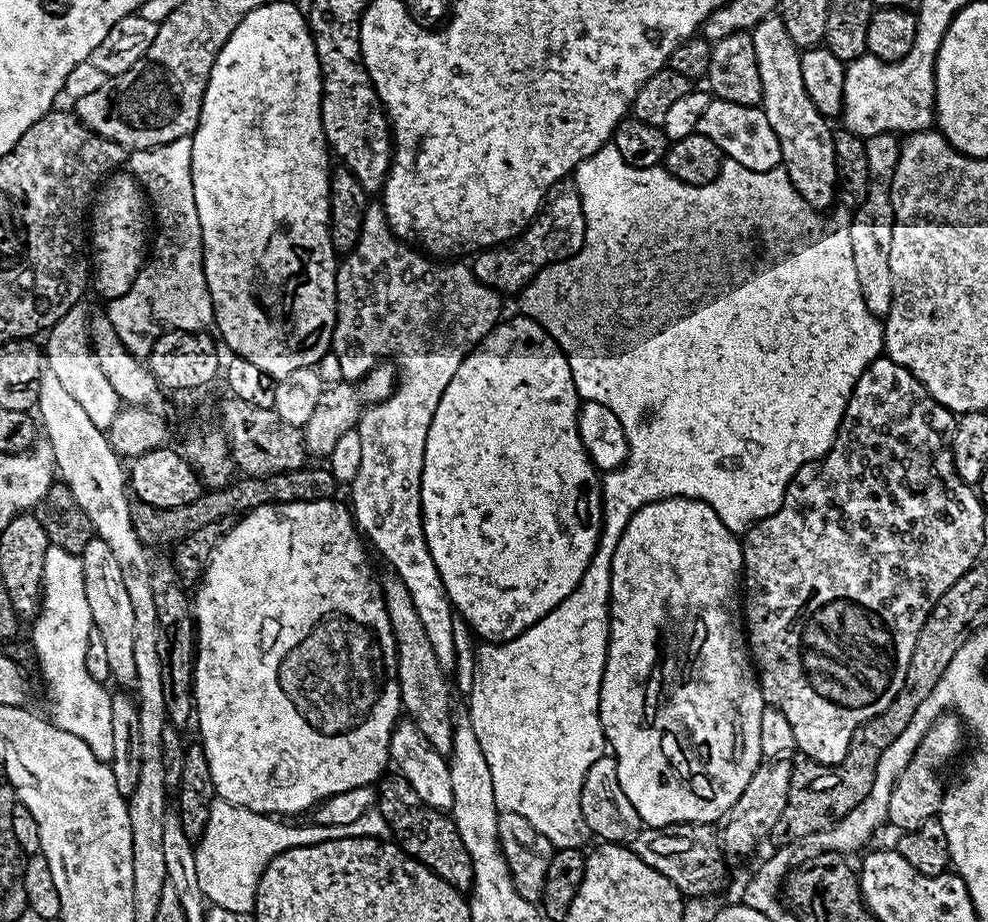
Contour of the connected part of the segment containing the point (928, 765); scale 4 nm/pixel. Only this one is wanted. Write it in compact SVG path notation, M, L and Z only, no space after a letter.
M955 714L942 715L928 727L915 754L902 770L902 774L898 774L892 787L888 803L889 825L893 824L900 832L918 830L922 822L933 819L939 813L946 791L946 784L940 781L940 771L955 758L964 736L966 737L966 729L960 717Z

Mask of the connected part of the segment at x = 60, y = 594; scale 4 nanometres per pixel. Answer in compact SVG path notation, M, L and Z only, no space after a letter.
M49 544L46 550L40 613L32 626L32 646L44 675L44 684L48 687L48 700L52 703L52 723L66 730L66 734L82 738L99 760L111 761L114 754L114 734L110 727L112 692L104 689L101 681L90 678L86 670L86 642L94 625L86 602L82 562L77 553L62 550L60 544Z

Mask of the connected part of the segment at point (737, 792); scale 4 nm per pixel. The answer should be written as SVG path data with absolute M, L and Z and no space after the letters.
M674 496L674 497L672 497L672 499L671 499L671 500L655 500L655 502L653 502L653 503L652 503L652 504L647 504L647 505L646 505L646 506L642 506L642 507L641 507L641 508L640 508L640 509L638 509L638 511L636 511L636 512L635 512L635 514L634 514L634 515L632 515L632 517L631 517L631 518L630 518L630 522L629 522L629 523L628 523L628 525L627 525L627 526L626 526L626 530L622 530L622 538L618 538L618 546L617 546L617 547L616 547L616 549L615 549L615 550L614 550L614 558L613 558L613 559L612 559L612 573L611 573L611 574L610 574L610 594L611 594L611 595L612 595L612 597L611 597L611 598L610 598L610 599L608 599L608 657L607 657L607 658L606 658L606 666L605 666L605 667L604 667L604 677L603 677L603 678L602 678L602 682L601 682L601 683L600 683L600 721L601 721L601 722L602 722L602 730L603 730L603 731L604 731L604 739L605 739L605 741L606 741L606 744L607 744L607 747L608 747L608 748L609 748L609 749L610 749L610 752L611 752L611 755L613 755L613 756L615 756L615 758L616 758L616 769L617 769L617 770L618 770L618 782L619 782L619 783L620 783L620 785L621 785L621 786L622 786L622 790L623 790L623 791L624 791L624 793L625 793L625 794L626 794L626 798L630 798L630 806L634 806L634 810L638 810L638 814L639 814L639 815L640 815L640 819L641 819L641 821L643 821L643 823L644 823L644 824L645 824L645 825L647 825L647 827L650 827L650 828L661 828L661 827L662 827L662 826L666 826L666 825L667 825L667 824L712 824L712 823L713 823L713 822L716 822L716 819L718 819L718 818L719 818L719 816L720 816L720 818L719 818L719 820L720 820L720 819L721 819L721 818L724 818L724 817L727 817L727 815L728 815L728 813L729 813L729 812L730 812L730 810L731 810L731 808L732 808L732 807L733 807L733 806L734 806L734 804L735 804L735 803L736 803L736 802L738 802L738 798L739 798L739 796L740 796L740 795L741 795L741 794L742 794L742 792L743 792L743 790L744 790L744 789L746 789L746 784L747 784L747 782L749 782L749 781L750 781L750 780L751 780L751 775L752 775L752 774L754 774L754 772L755 772L755 771L756 771L756 770L758 770L758 768L759 768L759 766L760 766L760 764L761 764L761 761L762 761L762 714L763 714L763 713L764 713L764 710L765 710L765 707L766 707L766 705L765 705L765 703L764 703L764 695L763 695L763 694L762 694L762 690L761 690L761 689L760 689L760 682L759 682L759 679L758 679L758 673L757 673L757 671L756 671L756 669L755 669L755 667L754 667L754 661L753 661L753 659L752 659L752 657L751 657L751 655L750 655L750 649L749 649L749 647L748 647L748 645L747 645L747 643L746 643L746 632L745 632L745 629L744 629L744 628L743 628L743 627L742 627L742 620L741 620L741 617L740 617L740 616L739 616L739 615L738 615L738 604L737 604L737 600L738 600L738 585L739 585L739 584L740 584L740 583L741 583L741 580L742 580L742 544L741 544L741 541L740 541L740 540L739 540L739 539L738 539L738 536L737 536L737 533L735 533L735 532L731 532L731 531L730 531L730 530L729 530L729 529L728 529L728 527L726 527L726 525L724 525L724 524L723 524L723 522L722 522L722 521L721 521L721 520L720 520L720 519L719 519L719 518L718 518L718 514L714 514L714 510L713 510L713 509L712 509L712 508L711 508L711 507L710 507L710 506L709 506L709 505L708 505L708 504L707 504L707 503L706 503L706 502L702 502L702 501L701 501L701 500L685 500L685 499L684 499L684 497L683 497L683 496Z

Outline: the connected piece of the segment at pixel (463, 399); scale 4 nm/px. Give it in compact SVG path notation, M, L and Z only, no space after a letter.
M517 314L513 320L507 320L497 324L486 339L469 351L462 366L458 366L454 378L450 378L450 386L442 390L438 410L434 410L434 418L426 434L420 483L420 509L424 515L424 533L430 546L430 554L434 558L434 566L438 566L438 574L442 574L446 594L459 619L463 623L465 620L484 642L503 642L521 636L527 628L537 624L546 614L550 614L550 610L557 608L575 590L578 582L582 582L582 574L586 574L586 566L590 566L592 556L596 553L600 541L600 525L604 518L600 499L601 477L593 468L592 459L586 454L582 438L578 434L576 416L580 413L582 401L570 374L568 355L556 345L552 335L536 321L529 320L523 314Z

